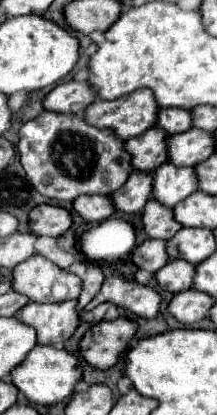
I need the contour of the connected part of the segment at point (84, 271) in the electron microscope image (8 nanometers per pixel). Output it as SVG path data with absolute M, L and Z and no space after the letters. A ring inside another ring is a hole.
M82 262L82 264L76 264L76 266L70 266L68 268L70 272L78 272L78 276L82 278L82 292L80 292L80 298L78 298L78 312L80 312L80 318L84 322L90 322L92 318L88 314L82 312L82 308L98 294L102 282L104 282L104 276L102 276L102 270L98 266L88 266L88 262Z

